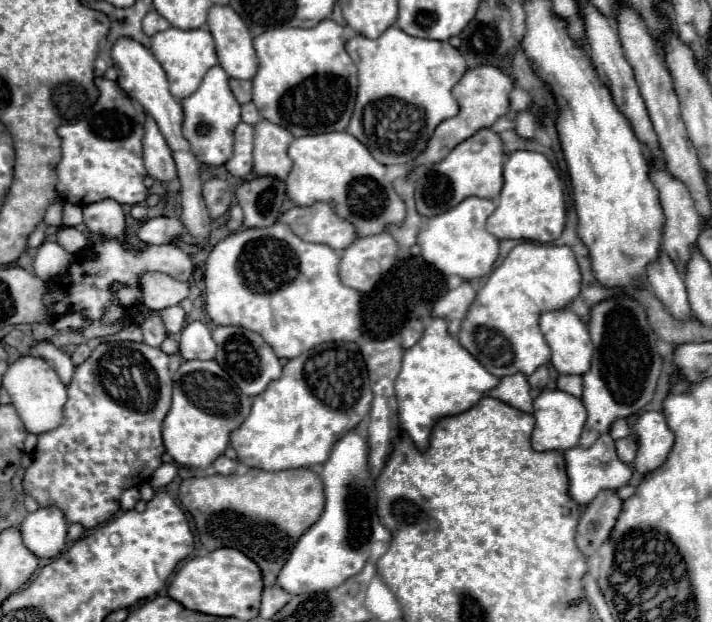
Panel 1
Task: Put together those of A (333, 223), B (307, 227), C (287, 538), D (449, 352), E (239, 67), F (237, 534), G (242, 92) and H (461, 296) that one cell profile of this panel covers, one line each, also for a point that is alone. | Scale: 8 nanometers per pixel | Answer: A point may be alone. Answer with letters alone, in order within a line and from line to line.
A B
C F
D
E
G
H

